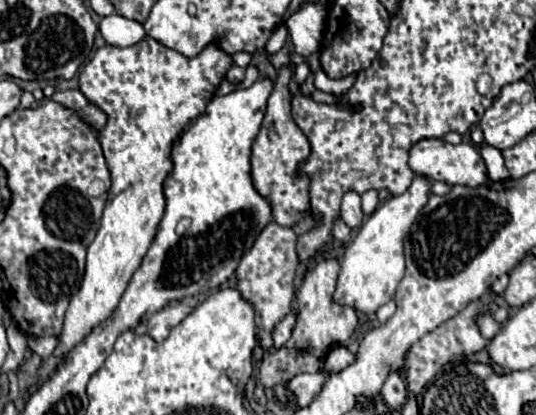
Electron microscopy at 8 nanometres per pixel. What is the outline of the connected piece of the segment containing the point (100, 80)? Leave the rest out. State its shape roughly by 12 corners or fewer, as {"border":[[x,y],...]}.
{"border":[[145,36],[101,46],[101,226],[59,346],[25,398],[117,308],[163,218],[173,142],[231,66]]}

